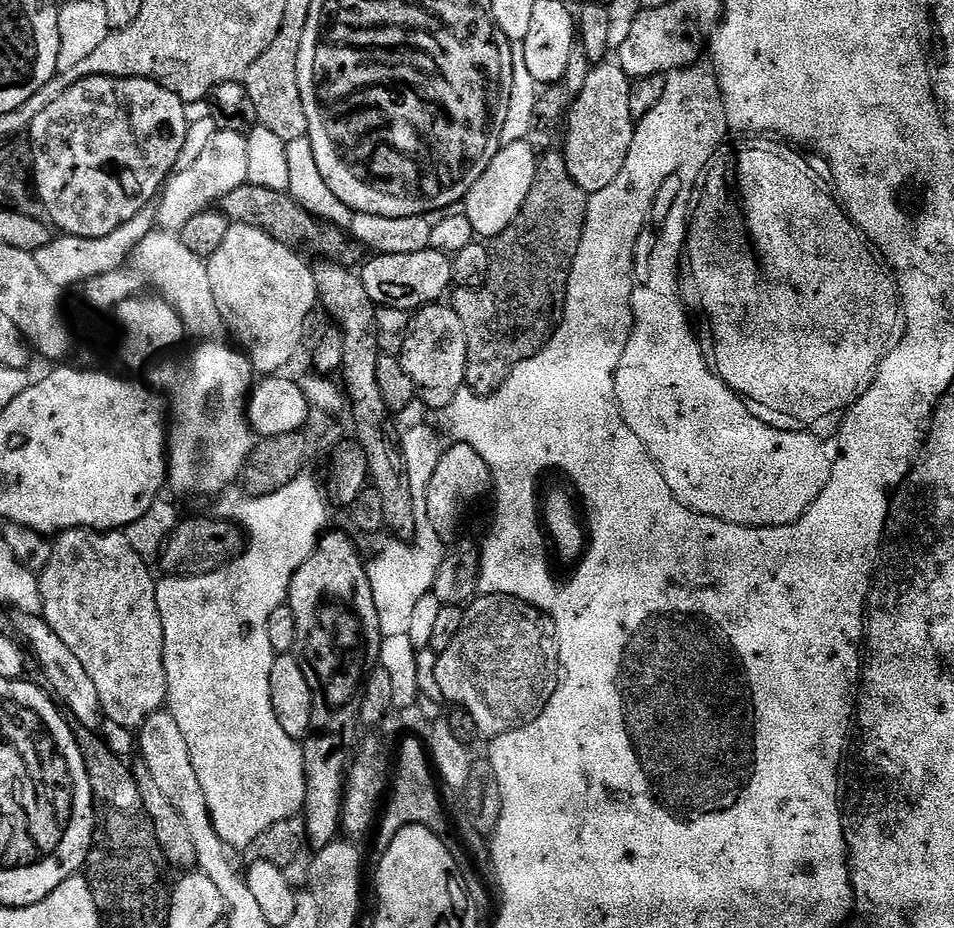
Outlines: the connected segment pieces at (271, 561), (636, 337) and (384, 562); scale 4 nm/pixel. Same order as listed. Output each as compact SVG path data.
M302 475L277 492L252 496L243 496L237 490L223 493L223 519L239 524L246 533L244 551L231 564L214 572L164 578L156 586L156 604L164 623L170 711L178 718L182 734L186 734L216 832L233 849L247 849L258 834L266 834L270 826L297 815L308 798L304 748L282 726L272 701L272 669L278 663L278 653L270 640L270 614L285 607L296 571L312 557L322 533L329 527L324 492L310 476Z
M677 306L670 316L660 316L657 312L640 312L640 317L633 323L632 337L628 340L626 354L622 354L620 369L616 371L616 400L620 404L620 411L624 414L624 421L632 427L634 434L638 434L638 438L642 438L642 442L648 445L648 453L659 464L670 490L675 492L676 497L687 508L693 508L695 512L701 512L703 516L713 516L731 524L741 524L747 528L777 528L795 524L797 520L801 520L808 513L808 507L817 500L822 494L822 490L830 482L834 452L831 452L818 437L812 436L816 434L811 431L787 432L784 428L775 428L774 425L759 420L751 412L753 409L721 378L720 373L710 363L710 356L706 348L705 352L683 307Z
M424 540L421 544L416 542L396 542L400 544L388 544L380 552L380 557L376 561L371 561L368 569L368 577L372 583L372 590L376 595L376 604L380 609L380 633L384 638L410 634L413 631L416 620L416 612L420 602L435 589L436 576L440 572L442 563L442 551L439 543L431 544Z

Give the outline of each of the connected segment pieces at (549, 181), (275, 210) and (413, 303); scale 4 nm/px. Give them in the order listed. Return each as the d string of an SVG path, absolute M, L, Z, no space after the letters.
M563 151L548 152L539 157L536 165L536 181L530 190L530 194L526 198L523 210L518 214L518 218L514 218L514 222L510 222L510 226L500 236L495 237L492 249L492 269L490 270L490 278L480 288L456 288L451 293L452 301L450 307L457 312L458 318L462 320L468 335L468 374L467 387L472 388L476 393L496 392L510 378L515 368L520 363L526 362L530 358L534 358L544 345L552 338L554 325L558 320L558 309L561 307L562 301L568 290L568 276L572 273L574 266L574 258L578 254L578 246L582 242L582 234L584 233L584 219L588 213L589 193L584 192L572 181L572 175L568 169L568 163L564 157Z
M246 183L238 186L238 190L230 190L230 194L223 196L218 202L218 208L233 224L258 226L260 230L266 230L276 240L289 246L305 244L306 247L313 248L325 261L351 269L361 263L362 245L359 241L353 239L345 229L311 216L288 192L266 190L266 186Z
M433 247L418 254L376 254L371 258L368 265L365 263L359 269L359 274L362 286L366 286L366 294L370 294L372 303L377 306L419 310L424 305L435 305L441 299L439 296L453 287L449 253L438 252Z

